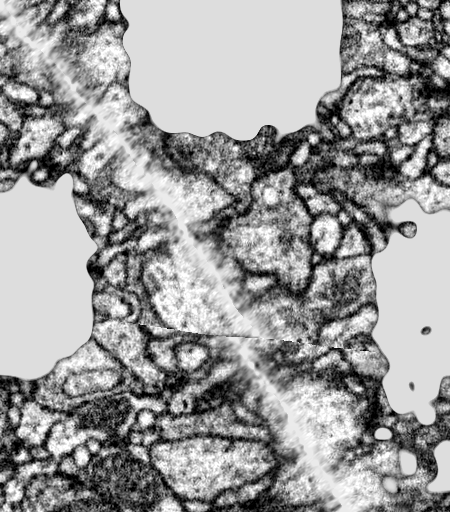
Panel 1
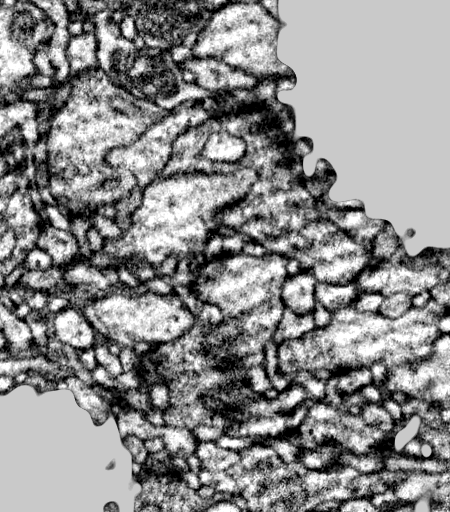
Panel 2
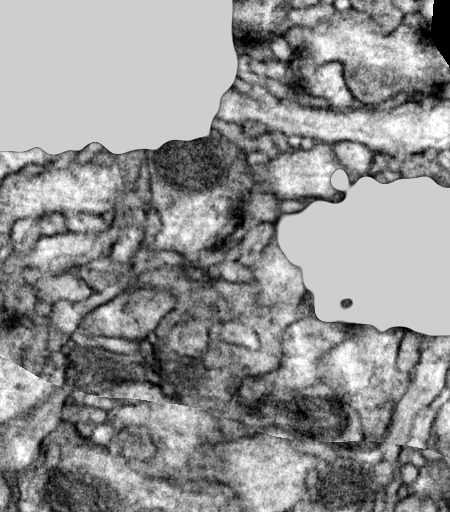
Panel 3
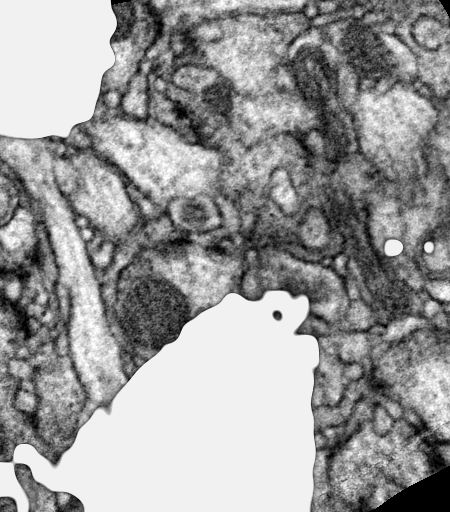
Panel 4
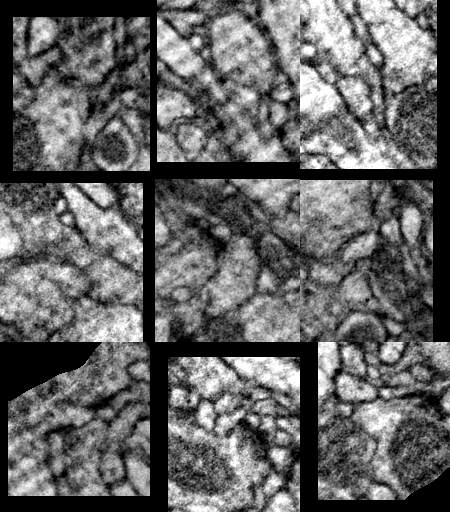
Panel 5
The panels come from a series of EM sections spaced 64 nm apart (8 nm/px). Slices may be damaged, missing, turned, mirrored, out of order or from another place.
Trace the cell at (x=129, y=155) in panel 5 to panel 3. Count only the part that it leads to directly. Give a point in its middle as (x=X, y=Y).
(x=252, y=248)

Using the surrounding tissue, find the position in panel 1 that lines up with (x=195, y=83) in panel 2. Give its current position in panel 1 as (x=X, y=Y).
(x=151, y=414)

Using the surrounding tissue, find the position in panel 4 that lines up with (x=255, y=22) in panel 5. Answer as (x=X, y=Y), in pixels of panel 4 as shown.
(x=128, y=187)

